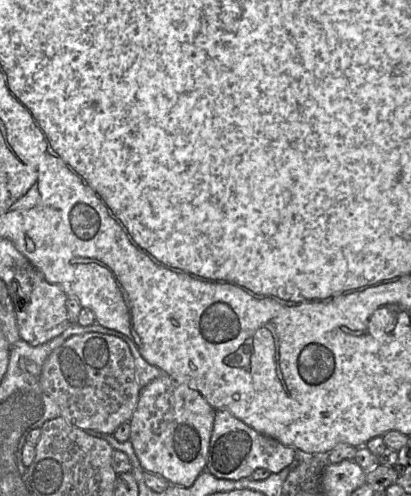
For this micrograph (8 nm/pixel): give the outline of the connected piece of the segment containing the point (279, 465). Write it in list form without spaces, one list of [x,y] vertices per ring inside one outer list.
[[[216,410],[211,433],[206,469],[219,479],[251,478],[258,468],[278,473],[297,459],[297,451],[290,446],[260,434],[227,410]]]

